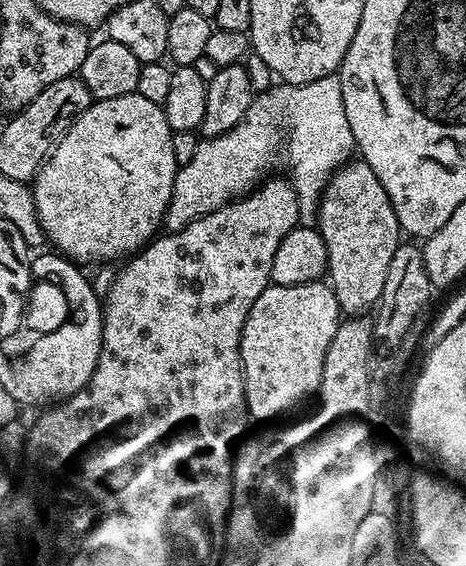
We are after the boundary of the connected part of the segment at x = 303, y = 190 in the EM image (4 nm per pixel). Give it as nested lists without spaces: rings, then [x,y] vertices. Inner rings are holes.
[[[338,75],[317,78],[308,84],[280,83],[279,88],[271,88],[254,97],[245,110],[245,118],[220,136],[200,139],[197,154],[189,162],[178,165],[173,182],[173,194],[167,207],[165,228],[167,232],[181,230],[189,222],[217,210],[221,206],[247,195],[264,178],[270,177],[274,168],[280,168],[291,181],[293,190],[299,199],[299,219],[304,225],[316,223],[319,211],[319,199],[325,186],[337,169],[352,159],[356,151],[353,130],[349,130],[349,118],[345,118],[345,102],[341,98],[341,82]]]

